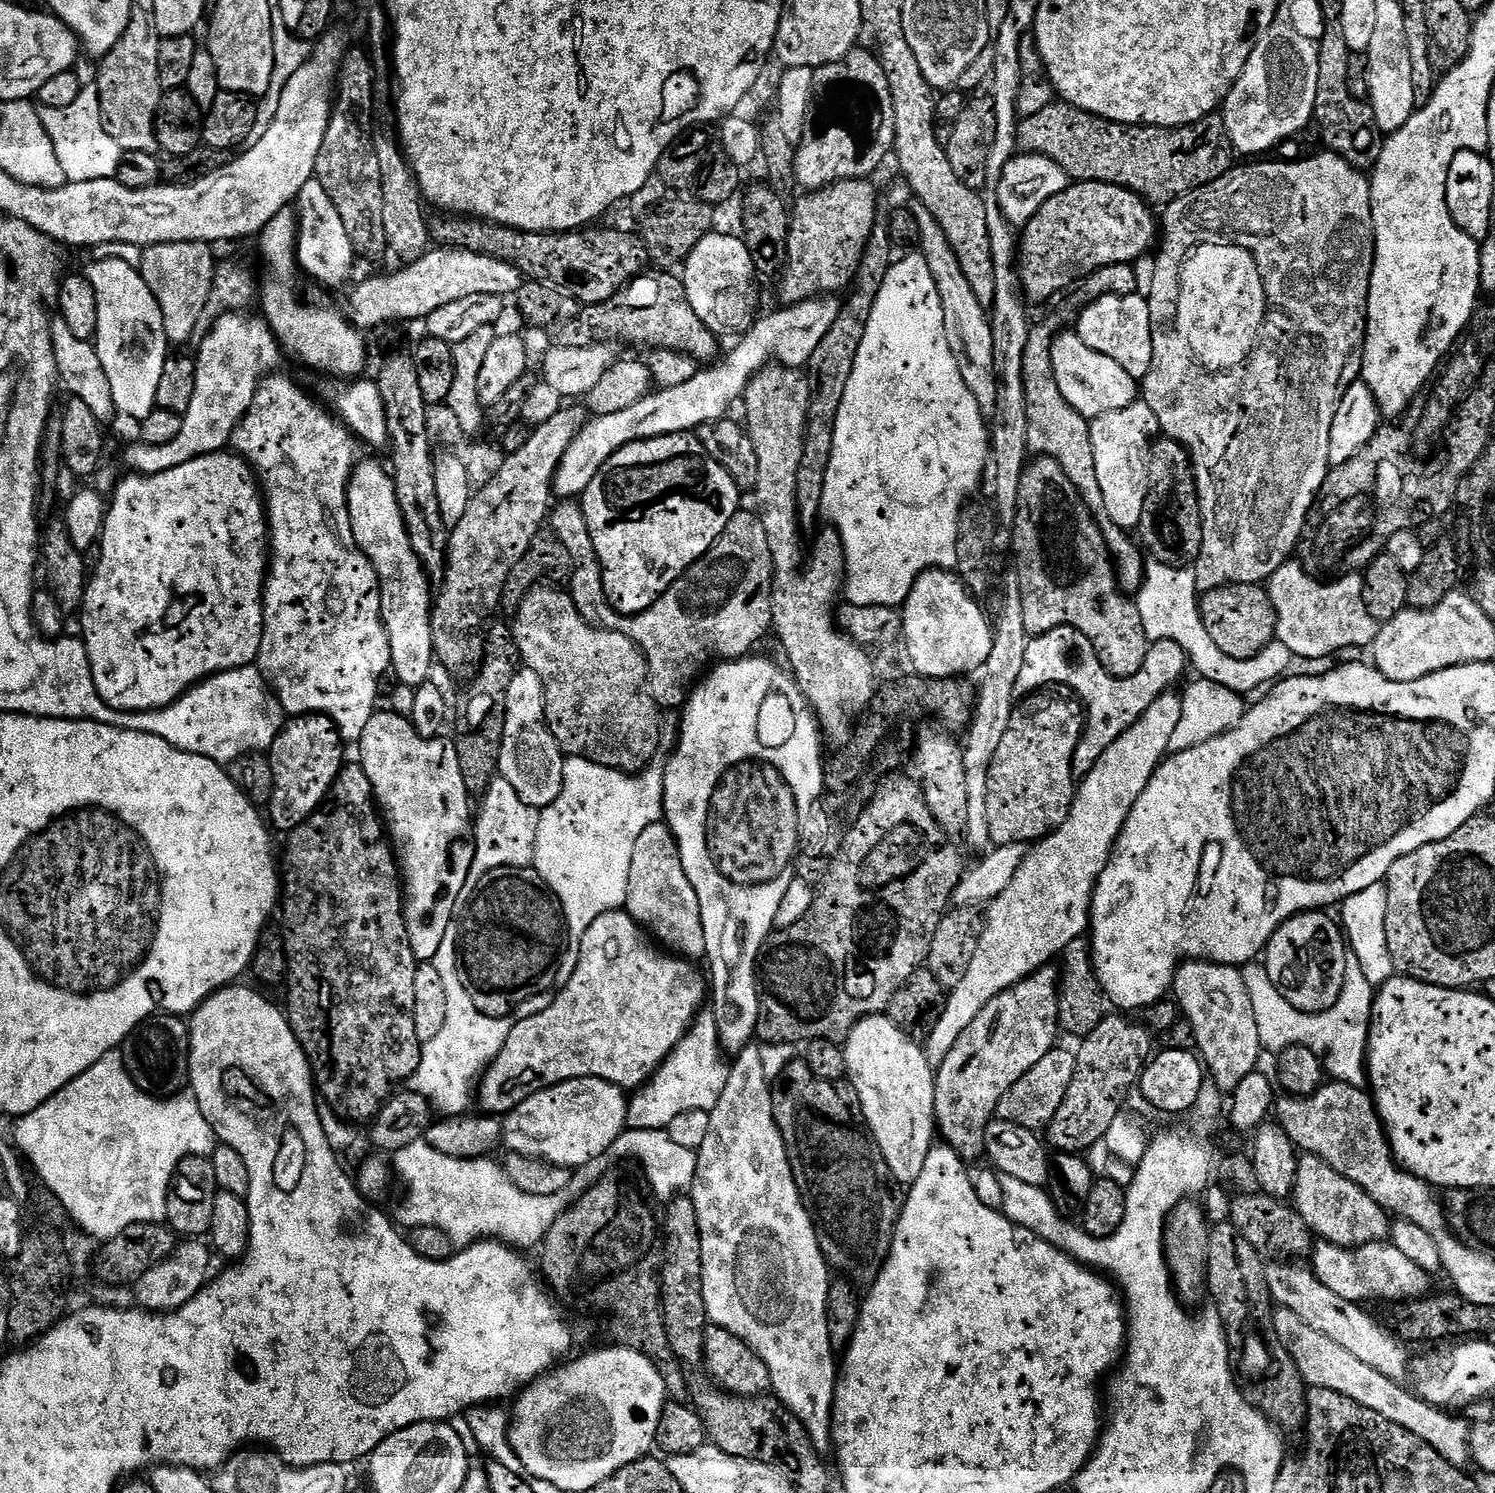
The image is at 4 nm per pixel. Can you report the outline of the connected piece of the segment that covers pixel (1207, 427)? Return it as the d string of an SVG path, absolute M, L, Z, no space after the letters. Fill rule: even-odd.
M1327 150L1321 151L1321 156L1312 156L1309 160L1304 160L1301 164L1256 164L1260 162L1244 162L1240 168L1240 172L1237 170L1229 170L1224 175L1219 176L1214 182L1210 182L1206 186L1201 188L1195 188L1189 192L1184 192L1176 200L1169 202L1163 209L1164 220L1162 216L1162 239L1158 244L1158 251L1155 253L1154 262L1156 263L1156 269L1152 272L1152 289L1146 292L1146 299L1150 306L1150 322L1152 323L1152 365L1150 370L1142 381L1142 400L1150 406L1150 410L1154 410L1154 414L1158 418L1160 423L1160 432L1163 433L1167 439L1177 440L1183 448L1189 454L1192 461L1192 473L1196 475L1196 489L1198 490L1198 498L1200 499L1200 513L1204 521L1202 522L1202 550L1200 551L1200 557L1196 559L1194 565L1194 571L1196 573L1196 582L1201 593L1213 592L1216 588L1224 588L1228 584L1260 584L1266 582L1273 576L1283 564L1289 563L1290 557L1288 555L1297 551L1300 535L1304 532L1304 521L1308 519L1309 512L1312 511L1313 504L1316 503L1319 495L1320 488L1324 485L1325 480L1328 478L1330 471L1330 465L1328 459L1330 458L1330 426L1334 426L1334 414L1338 414L1338 406L1342 406L1342 398L1346 398L1346 390L1350 390L1352 384L1357 383L1362 376L1362 362L1364 361L1364 343L1368 337L1368 295L1370 294L1370 278L1372 277L1372 267L1374 266L1374 258L1376 257L1376 231L1374 230L1374 218L1372 217L1372 181L1361 169L1355 168L1350 162L1346 162L1342 157L1336 155L1334 152ZM1228 230L1236 230L1236 234L1248 234L1248 242L1254 250L1254 254L1258 256L1258 262L1260 262L1260 268L1262 268L1262 274L1264 274L1264 280L1266 280L1266 288L1268 288L1268 294L1270 294L1270 300L1274 304L1274 310L1278 310L1276 316L1270 316L1264 330L1262 330L1262 336L1258 340L1236 340L1238 336L1238 318L1240 318L1240 302L1242 302L1242 296L1240 294L1244 288L1238 288L1234 286L1234 282L1226 282L1226 278L1212 278L1212 276L1204 276L1202 274L1198 276L1198 272L1194 272L1190 266L1192 266L1192 260L1180 260L1180 242L1176 240L1184 240L1184 234L1234 234L1234 232L1228 232ZM1160 252L1178 252L1178 256L1163 256Z

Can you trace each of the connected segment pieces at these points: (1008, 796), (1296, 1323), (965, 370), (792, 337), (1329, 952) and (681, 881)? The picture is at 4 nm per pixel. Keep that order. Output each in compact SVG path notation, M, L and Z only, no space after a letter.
M1045 686L1025 695L1013 707L1010 726L1006 726L1006 734L1002 734L1002 743L998 746L998 754L994 754L986 786L986 818L993 845L1028 846L1043 840L1048 833L1060 828L1062 822L1066 822L1078 787L1077 777L1072 774L1072 759L1080 735L1084 732L1085 712L1080 697L1067 686Z
M1277 1307L1272 1313L1272 1321L1282 1346L1286 1346L1290 1358L1294 1358L1294 1366L1298 1366L1305 1385L1334 1390L1358 1402L1367 1412L1378 1414L1394 1422L1394 1426L1402 1426L1402 1430L1410 1430L1410 1434L1422 1438L1422 1442L1438 1450L1438 1454L1442 1454L1442 1458L1446 1458L1446 1462L1456 1468L1469 1467L1468 1464L1472 1460L1470 1424L1459 1420L1456 1417L1459 1415L1443 1408L1435 1408L1433 1404L1421 1400L1415 1391L1408 1389L1407 1392L1401 1381L1386 1378L1386 1374L1378 1374L1374 1366L1366 1366L1366 1362L1354 1358L1354 1354L1348 1353L1343 1346L1338 1346L1338 1342L1326 1338L1326 1334L1318 1334L1314 1326L1306 1326L1306 1322L1302 1322L1302 1318L1294 1314L1294 1310Z
M917 207L914 213L921 232L918 248L926 258L926 266L930 266L930 274L934 274L934 282L938 286L938 298L942 298L946 342L954 354L954 362L958 362L958 370L962 370L962 382L966 382L966 386L970 386L970 394L974 394L984 417L991 418L996 415L998 406L998 378L994 374L994 334L989 313L978 302L978 298L974 298L974 290L970 290L970 282L966 282L966 274L962 274L962 266L958 262L958 258L942 230L942 226L938 226L938 222L930 214L930 210Z
M822 296L814 300L804 300L801 304L780 306L777 312L769 316L761 315L752 329L735 341L736 349L719 362L705 370L697 371L690 382L673 388L661 388L642 397L634 406L621 410L618 414L606 414L589 419L584 429L576 436L566 450L562 462L556 471L554 492L560 498L583 497L586 486L598 474L600 467L622 446L635 440L649 440L655 436L669 436L675 432L691 433L699 430L703 424L712 420L725 419L728 407L739 401L752 377L773 362L785 368L803 369L810 362L814 349L830 326L838 318L841 301L832 296Z
M1324 910L1292 916L1270 938L1266 949L1266 967L1270 982L1294 1006L1303 1012L1325 1012L1338 1002L1346 978L1346 958L1350 949L1341 925Z
M667 823L651 824L642 830L638 843L634 845L634 862L630 862L630 882L628 883L628 903L626 911L645 933L657 936L665 944L669 953L680 958L696 962L706 953L706 938L702 930L702 910L698 906L698 894L694 886L690 886L690 878L686 878L686 870L682 870L682 858L678 850L678 842L668 828Z

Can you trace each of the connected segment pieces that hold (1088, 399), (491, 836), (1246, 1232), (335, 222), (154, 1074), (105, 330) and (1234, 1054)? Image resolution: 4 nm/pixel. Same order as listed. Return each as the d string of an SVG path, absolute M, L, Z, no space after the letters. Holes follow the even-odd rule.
M1075 331L1057 335L1052 341L1052 361L1054 362L1054 378L1058 382L1058 390L1062 390L1062 398L1078 410L1084 419L1091 422L1102 414L1110 414L1114 410L1122 410L1126 406L1137 403L1138 381L1126 374L1114 358L1106 358L1106 354L1098 354L1098 350L1090 350L1086 342L1076 335Z
M502 778L493 780L488 791L482 797L484 805L478 808L478 815L474 820L474 835L476 838L476 853L474 862L470 866L470 874L466 878L465 893L476 891L480 880L486 878L499 868L526 868L534 861L534 850L538 838L538 822L540 812L537 809L526 806L522 798Z
M1264 1193L1235 1196L1230 1203L1229 1221L1266 1260L1279 1259L1279 1254L1284 1256L1283 1259L1296 1260L1300 1258L1298 1256L1307 1257L1311 1253L1314 1234L1295 1207Z
M310 179L301 188L298 197L298 219L300 236L296 240L296 263L304 268L320 284L328 288L340 288L352 276L352 267L358 263L358 257L352 250L350 237L342 224L338 208L322 188L318 179Z
M157 1014L135 1028L124 1041L124 1065L132 1080L148 1096L179 1096L189 1087L188 1042L190 1028L179 1016ZM184 1023L184 1024L183 1024Z
M110 258L109 260L93 259L91 263L92 265L86 269L86 275L90 286L94 286L94 298L98 298L98 330L94 337L96 353L98 354L98 359L102 362L102 370L106 370L106 378L110 381L110 391L114 393L114 406L116 407L117 413L119 413L121 417L129 416L133 422L139 422L150 418L150 414L157 409L158 382L162 379L162 366L166 366L170 355L170 345L166 338L166 326L162 322L162 310L158 306L154 294L150 294L150 286L146 286L146 282L142 278L142 274L137 265L131 264L130 262L118 262L118 258Z
M1189 960L1181 963L1176 969L1174 999L1183 1019L1188 1020L1190 1026L1194 1026L1198 1056L1211 1083L1215 1084L1221 1093L1235 1092L1244 1078L1257 1071L1256 1063L1259 1062L1260 1056L1262 1057L1258 1021L1254 1019L1254 1006L1250 1002L1250 993L1246 990L1243 971L1231 964L1212 964L1209 960Z

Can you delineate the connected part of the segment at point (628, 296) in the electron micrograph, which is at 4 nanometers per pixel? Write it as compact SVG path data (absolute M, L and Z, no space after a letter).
M648 270L636 277L627 288L605 304L581 307L580 312L555 329L555 347L590 348L594 344L610 344L625 340L628 344L645 344L645 349L665 348L685 352L698 362L717 359L718 338L694 314L685 285L668 270Z

